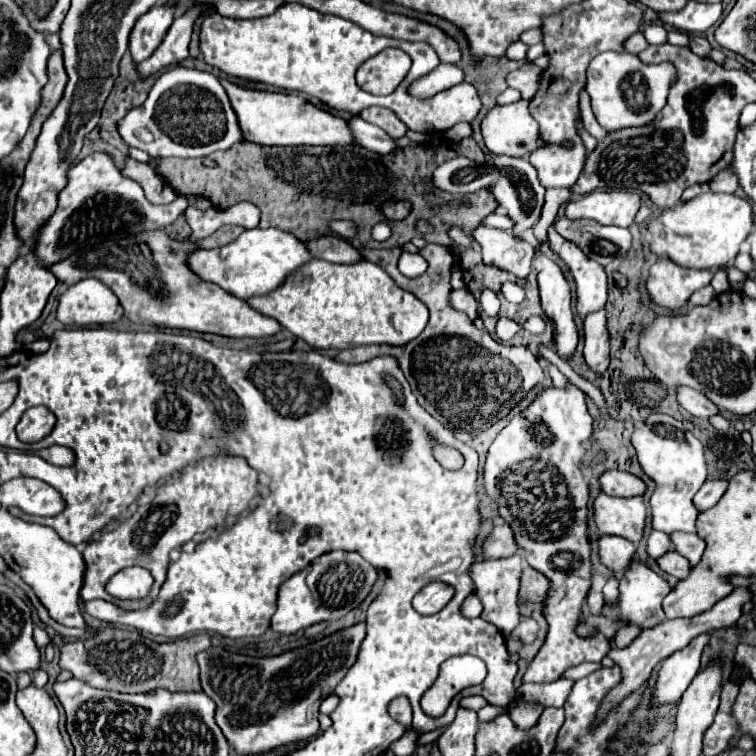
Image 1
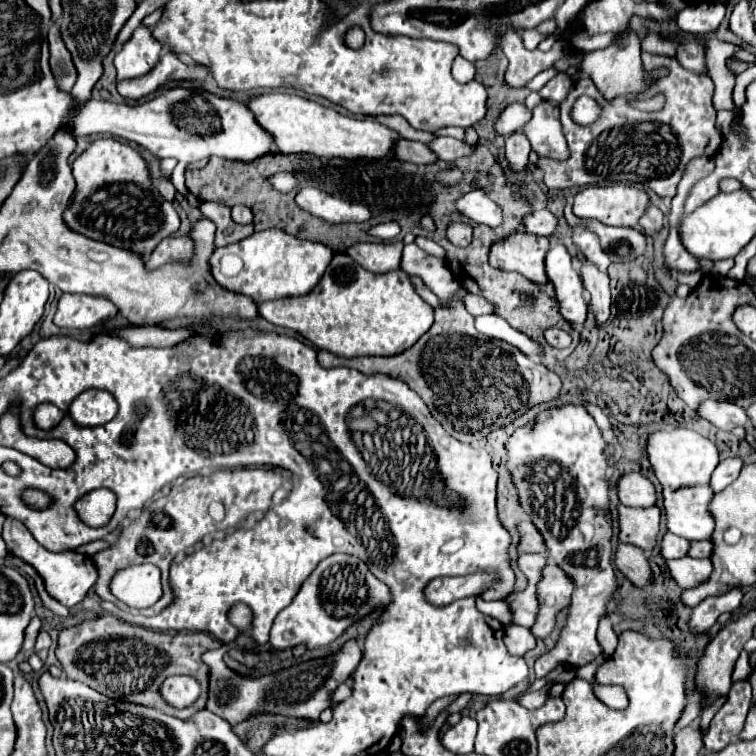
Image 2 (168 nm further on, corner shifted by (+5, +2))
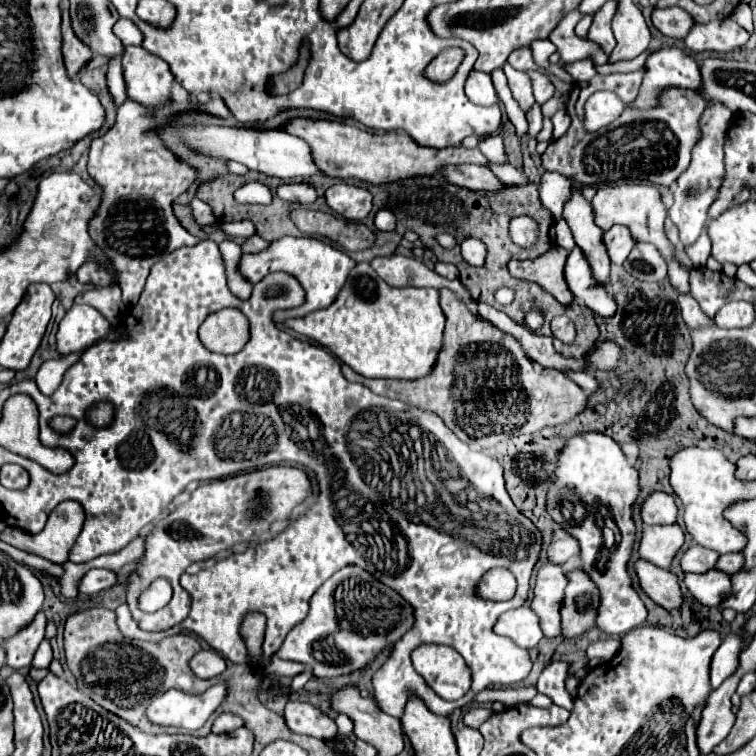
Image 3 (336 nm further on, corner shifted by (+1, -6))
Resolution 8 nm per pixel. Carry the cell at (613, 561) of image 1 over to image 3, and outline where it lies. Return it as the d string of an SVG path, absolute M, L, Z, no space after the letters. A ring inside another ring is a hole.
M645 560L635 562L635 572L639 576L641 588L647 592L647 596L653 602L657 602L669 612L681 608L683 594L681 594L681 586L675 574L671 574L669 570L661 570Z

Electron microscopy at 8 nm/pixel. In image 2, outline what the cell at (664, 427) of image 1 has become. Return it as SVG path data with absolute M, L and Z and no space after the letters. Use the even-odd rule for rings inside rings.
M665 428L647 436L647 458L655 478L663 486L667 530L687 540L709 540L715 528L713 518L707 512L707 504L713 496L709 488L709 476L719 462L715 444L687 428Z

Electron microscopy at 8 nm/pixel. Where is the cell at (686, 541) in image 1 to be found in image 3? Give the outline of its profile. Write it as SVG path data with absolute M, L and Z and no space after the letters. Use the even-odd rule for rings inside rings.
M723 554L717 562L717 568L727 572L727 574L737 574L739 570L743 570L743 554Z

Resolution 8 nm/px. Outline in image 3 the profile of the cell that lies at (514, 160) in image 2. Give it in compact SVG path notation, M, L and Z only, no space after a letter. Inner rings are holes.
M535 102L529 112L527 112L527 120L529 120L529 136L539 134L541 130L541 122L543 122L543 114L541 114L541 106Z

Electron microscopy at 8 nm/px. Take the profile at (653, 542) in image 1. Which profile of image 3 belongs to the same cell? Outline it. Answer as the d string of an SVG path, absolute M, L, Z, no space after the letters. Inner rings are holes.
M691 546L681 558L681 568L685 572L699 572L701 574L701 572L713 570L717 564L717 558L719 558L719 554L715 550L709 550L703 546Z

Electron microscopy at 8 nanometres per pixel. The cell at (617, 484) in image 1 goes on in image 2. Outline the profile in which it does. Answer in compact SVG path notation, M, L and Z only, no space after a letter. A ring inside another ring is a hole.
M623 474L617 480L617 498L625 506L653 506L657 496L653 484L641 474Z

